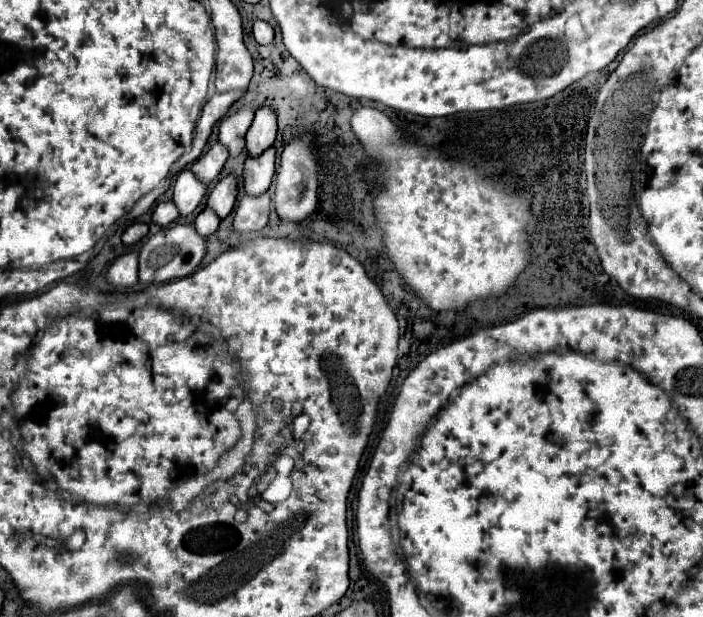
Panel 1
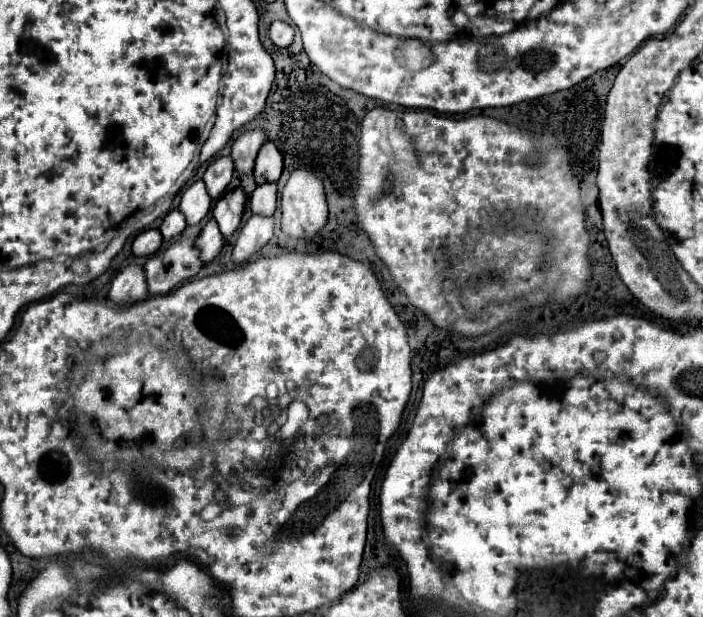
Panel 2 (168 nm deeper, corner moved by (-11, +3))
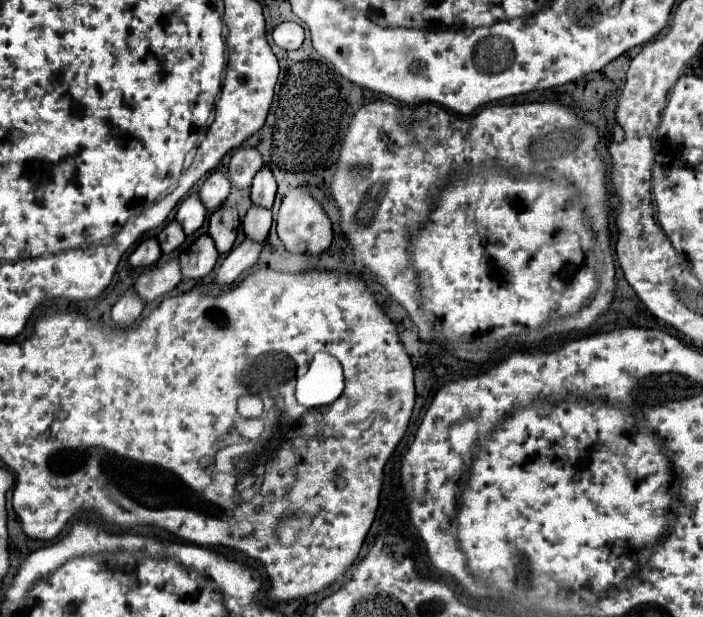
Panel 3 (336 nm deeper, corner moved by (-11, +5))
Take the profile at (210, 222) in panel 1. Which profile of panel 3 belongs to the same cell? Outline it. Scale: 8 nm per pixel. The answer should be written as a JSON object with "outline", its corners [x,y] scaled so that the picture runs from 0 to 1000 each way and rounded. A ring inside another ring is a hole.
{"outline":[[[293,379],[293,382],[284,382],[267,405],[262,405],[253,421],[256,421],[259,451],[279,454],[279,451],[290,451],[293,444],[302,441],[307,421],[310,421],[310,405],[307,405],[302,386]]]}

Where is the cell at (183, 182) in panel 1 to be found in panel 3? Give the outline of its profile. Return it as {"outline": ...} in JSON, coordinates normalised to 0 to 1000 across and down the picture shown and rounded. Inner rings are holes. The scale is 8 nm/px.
{"outline":[[[273,314],[270,321],[265,321],[250,344],[250,357],[259,363],[265,382],[273,382],[279,373],[284,373],[284,366],[293,357],[293,337],[284,327],[282,314]]]}

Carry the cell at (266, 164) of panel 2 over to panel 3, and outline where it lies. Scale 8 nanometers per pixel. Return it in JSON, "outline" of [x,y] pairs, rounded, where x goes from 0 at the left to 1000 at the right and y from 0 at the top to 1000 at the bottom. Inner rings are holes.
{"outline":[[[373,272],[358,295],[356,324],[361,334],[384,340],[390,331],[390,318],[393,318],[393,292],[390,292],[384,272]]]}

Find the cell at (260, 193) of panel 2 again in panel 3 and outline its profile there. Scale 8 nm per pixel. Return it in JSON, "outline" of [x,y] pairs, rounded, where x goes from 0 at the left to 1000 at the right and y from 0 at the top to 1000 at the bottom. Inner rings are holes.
{"outline":[[[361,334],[361,337],[356,337],[353,347],[350,347],[347,363],[344,363],[344,373],[347,373],[350,386],[378,392],[378,386],[381,386],[381,373],[384,373],[384,363],[387,363],[387,344]]]}

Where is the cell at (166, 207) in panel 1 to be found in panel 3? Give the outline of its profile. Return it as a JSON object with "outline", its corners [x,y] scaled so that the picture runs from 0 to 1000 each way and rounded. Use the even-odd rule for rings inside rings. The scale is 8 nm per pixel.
{"outline":[[[248,357],[248,360],[242,360],[233,373],[228,373],[228,379],[225,379],[225,395],[228,395],[228,405],[233,408],[233,412],[242,412],[242,408],[248,408],[256,395],[262,392],[262,373],[259,373],[259,366]]]}

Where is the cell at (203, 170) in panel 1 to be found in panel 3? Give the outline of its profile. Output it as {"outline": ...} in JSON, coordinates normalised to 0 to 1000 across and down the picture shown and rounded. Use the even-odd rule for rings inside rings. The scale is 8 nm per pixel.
{"outline":[[[313,279],[299,282],[293,288],[293,295],[290,295],[290,301],[282,311],[282,318],[284,318],[287,331],[293,331],[290,337],[296,344],[307,344],[307,337],[313,337],[319,331],[319,324],[324,321],[324,314],[327,314],[327,295]]]}

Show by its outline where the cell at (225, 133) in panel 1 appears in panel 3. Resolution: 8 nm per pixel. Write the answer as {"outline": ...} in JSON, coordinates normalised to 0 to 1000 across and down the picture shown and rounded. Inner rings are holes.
{"outline":[[[341,240],[330,250],[324,288],[336,305],[356,305],[364,279],[376,269],[373,253],[361,240]]]}

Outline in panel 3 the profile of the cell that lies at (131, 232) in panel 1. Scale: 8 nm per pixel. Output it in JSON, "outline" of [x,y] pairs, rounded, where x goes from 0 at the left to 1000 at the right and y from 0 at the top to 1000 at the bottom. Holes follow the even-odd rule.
{"outline":[[[216,386],[216,389],[205,389],[182,418],[182,428],[188,434],[208,434],[208,431],[216,431],[228,421],[230,408],[228,408],[228,399],[225,392]]]}

